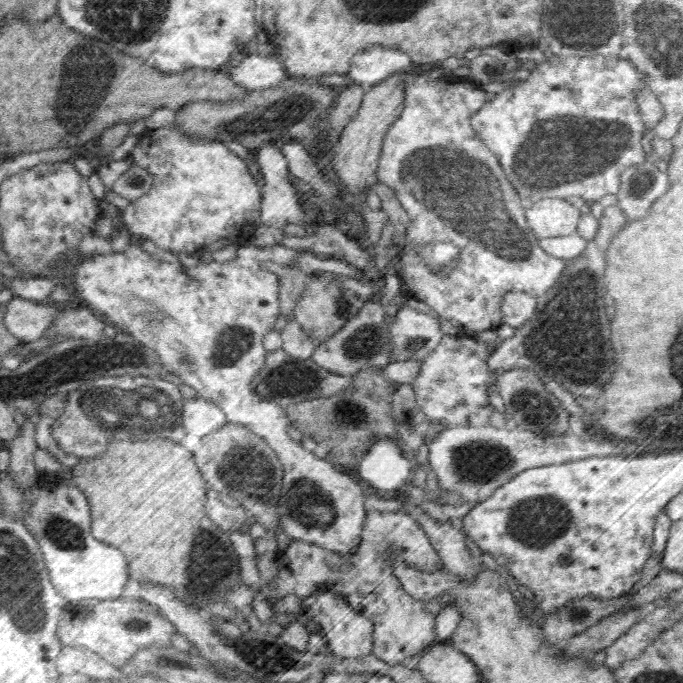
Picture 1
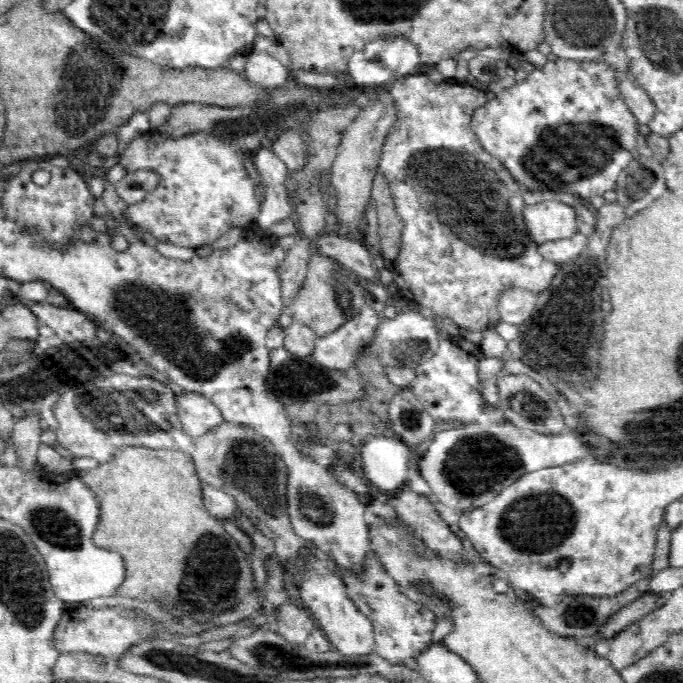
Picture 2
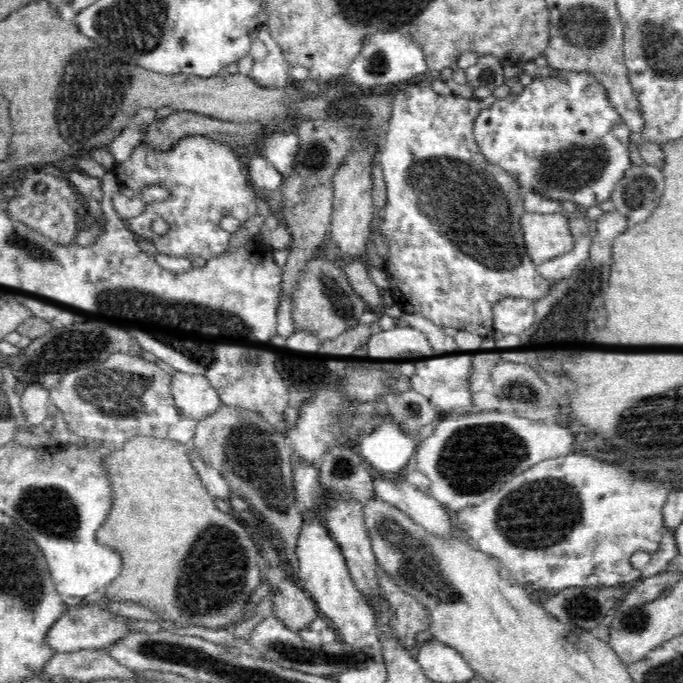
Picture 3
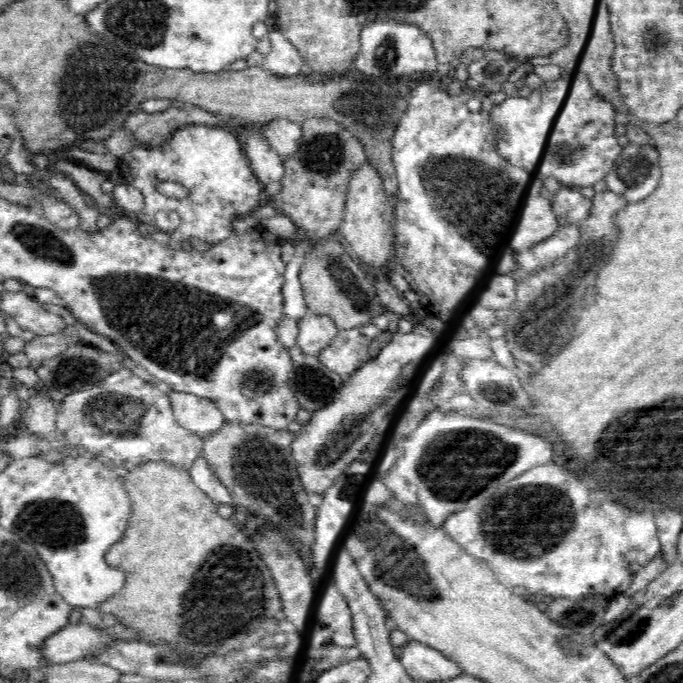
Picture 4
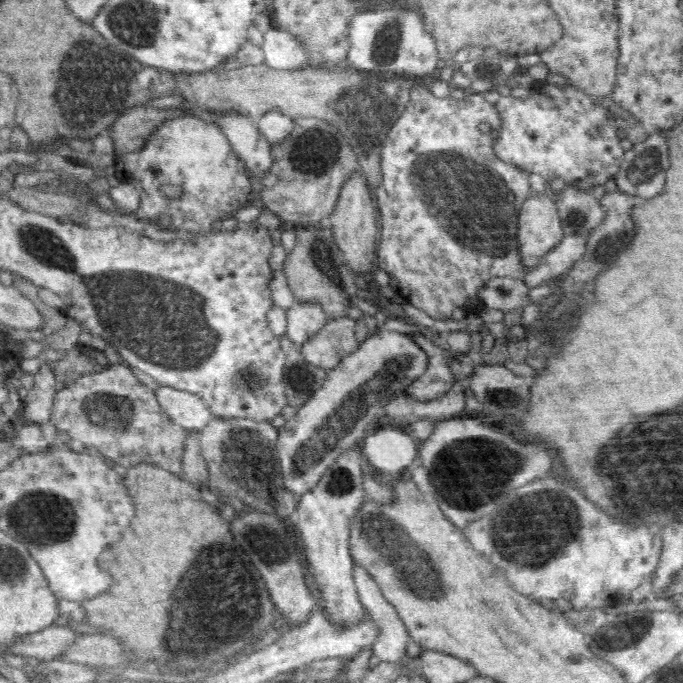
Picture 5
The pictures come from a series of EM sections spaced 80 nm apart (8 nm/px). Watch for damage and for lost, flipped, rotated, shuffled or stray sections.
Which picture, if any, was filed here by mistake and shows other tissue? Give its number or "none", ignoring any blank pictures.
none

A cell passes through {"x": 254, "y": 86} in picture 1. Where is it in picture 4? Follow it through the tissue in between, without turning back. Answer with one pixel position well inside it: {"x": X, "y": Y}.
{"x": 285, "y": 60}

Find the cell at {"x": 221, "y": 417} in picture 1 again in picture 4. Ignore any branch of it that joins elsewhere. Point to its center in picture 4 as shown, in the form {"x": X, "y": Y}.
{"x": 199, "y": 416}

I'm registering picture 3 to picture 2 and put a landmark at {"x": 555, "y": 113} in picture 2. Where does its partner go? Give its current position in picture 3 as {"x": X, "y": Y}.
{"x": 554, "y": 123}

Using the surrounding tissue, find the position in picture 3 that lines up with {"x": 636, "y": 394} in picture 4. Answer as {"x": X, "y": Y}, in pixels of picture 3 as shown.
{"x": 645, "y": 384}

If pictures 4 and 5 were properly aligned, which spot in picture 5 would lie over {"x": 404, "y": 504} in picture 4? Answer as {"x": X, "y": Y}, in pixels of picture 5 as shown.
{"x": 420, "y": 511}

